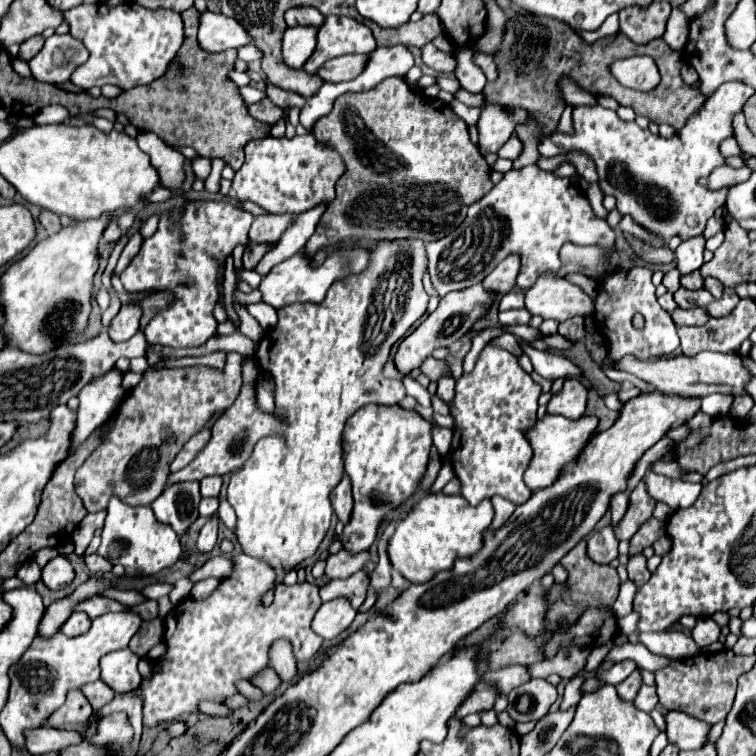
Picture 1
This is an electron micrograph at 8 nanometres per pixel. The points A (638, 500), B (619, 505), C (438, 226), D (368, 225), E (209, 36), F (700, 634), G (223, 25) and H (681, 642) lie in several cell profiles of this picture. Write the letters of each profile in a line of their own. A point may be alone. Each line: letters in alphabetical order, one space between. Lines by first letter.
A
B
C D
E G
F
H

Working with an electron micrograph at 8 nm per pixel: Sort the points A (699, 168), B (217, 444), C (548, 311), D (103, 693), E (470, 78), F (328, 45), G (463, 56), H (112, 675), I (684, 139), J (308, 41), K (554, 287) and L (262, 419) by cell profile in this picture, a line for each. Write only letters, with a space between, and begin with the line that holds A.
A I
B L
C K
D
E G
F
H
J

